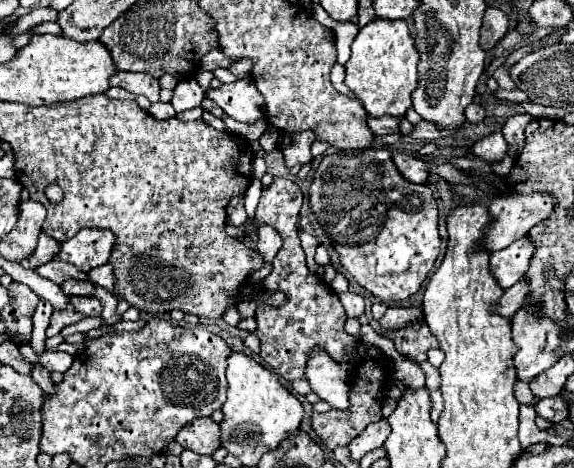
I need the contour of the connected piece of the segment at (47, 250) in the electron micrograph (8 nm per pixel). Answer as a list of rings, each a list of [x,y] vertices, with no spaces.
[[[41,231],[38,239],[38,249],[34,251],[34,257],[26,259],[26,261],[22,263],[22,267],[36,269],[36,267],[40,267],[40,265],[44,265],[44,263],[50,263],[58,253],[60,253],[60,243],[54,241],[52,237],[46,237],[44,232]]]

